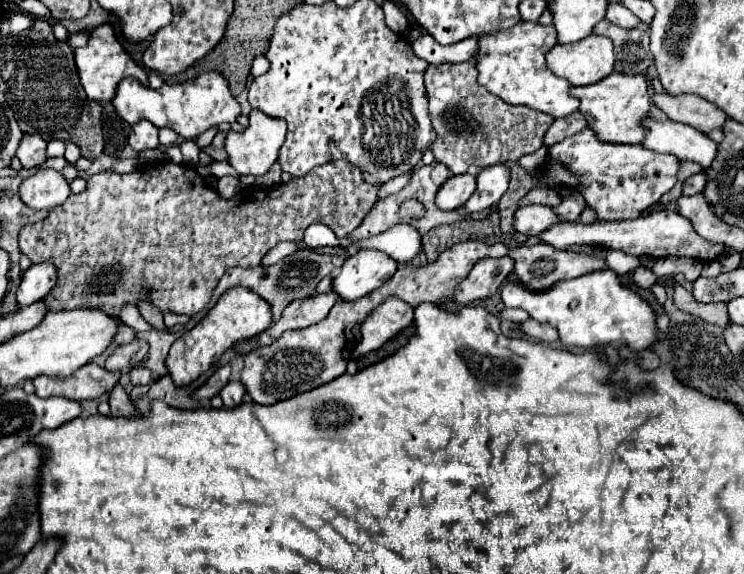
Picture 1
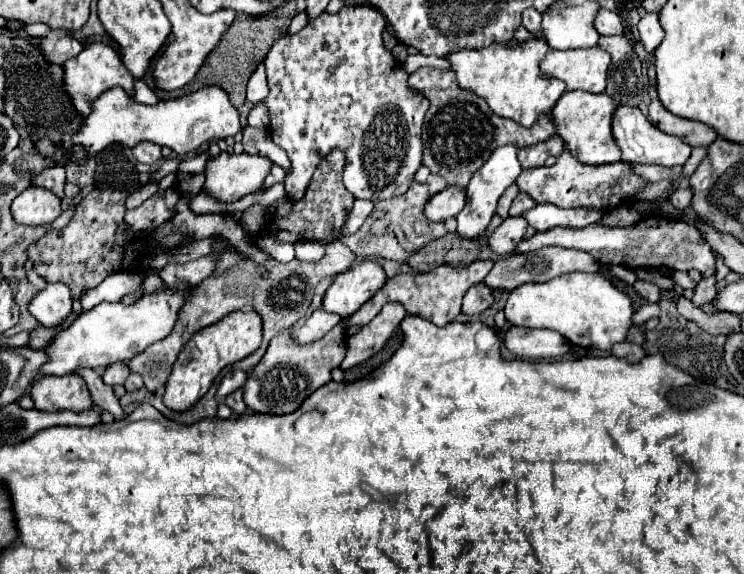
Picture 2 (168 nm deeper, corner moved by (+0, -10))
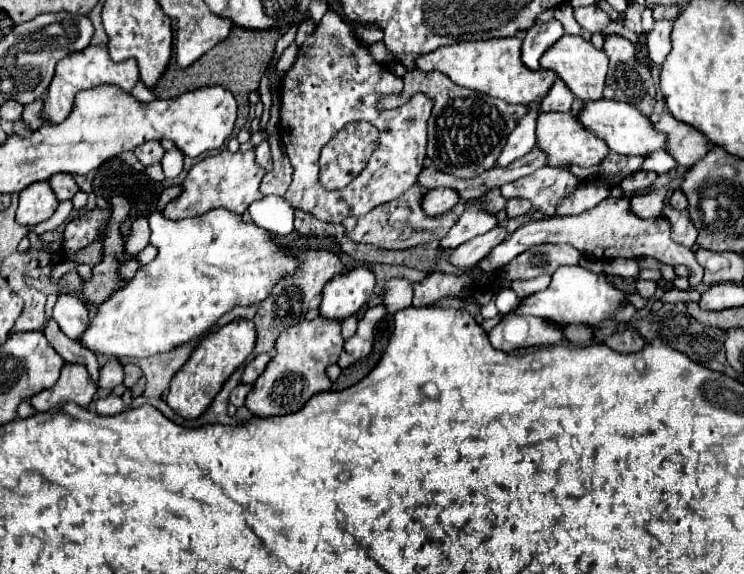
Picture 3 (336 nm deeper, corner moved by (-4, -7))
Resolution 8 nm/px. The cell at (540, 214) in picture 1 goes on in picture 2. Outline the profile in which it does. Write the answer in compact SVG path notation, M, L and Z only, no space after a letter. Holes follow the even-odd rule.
M515 216L515 218L503 220L503 224L489 238L491 250L497 252L497 254L511 254L511 252L515 252L517 244L523 240L527 228L529 228L529 222L523 216Z

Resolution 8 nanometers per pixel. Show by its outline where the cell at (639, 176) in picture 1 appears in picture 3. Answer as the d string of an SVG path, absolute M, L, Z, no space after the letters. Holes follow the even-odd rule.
M541 167L531 175L501 185L501 195L505 199L529 199L537 211L551 217L555 215L559 199L571 193L579 183L581 181L565 167Z

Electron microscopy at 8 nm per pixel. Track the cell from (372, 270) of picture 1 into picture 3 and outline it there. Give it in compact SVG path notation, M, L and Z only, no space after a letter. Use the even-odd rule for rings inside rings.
M355 267L345 275L337 275L323 289L319 315L325 319L347 319L369 301L373 289L375 275L367 267Z

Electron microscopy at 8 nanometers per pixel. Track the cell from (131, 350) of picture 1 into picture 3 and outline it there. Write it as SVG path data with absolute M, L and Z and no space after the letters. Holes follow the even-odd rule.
M109 359L99 373L99 387L105 391L113 391L117 385L123 383L123 367L117 359Z

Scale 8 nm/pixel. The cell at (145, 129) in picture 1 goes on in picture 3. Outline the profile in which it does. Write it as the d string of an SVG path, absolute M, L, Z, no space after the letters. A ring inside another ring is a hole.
M149 141L149 143L143 143L139 145L135 151L135 157L143 163L143 165L153 165L153 163L159 163L161 157L163 157L163 147L159 141Z

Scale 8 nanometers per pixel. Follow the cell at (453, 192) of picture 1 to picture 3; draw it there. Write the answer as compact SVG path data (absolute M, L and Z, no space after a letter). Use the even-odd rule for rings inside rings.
M431 189L425 193L421 207L427 215L437 217L451 211L457 205L457 201L459 201L459 195L453 189Z

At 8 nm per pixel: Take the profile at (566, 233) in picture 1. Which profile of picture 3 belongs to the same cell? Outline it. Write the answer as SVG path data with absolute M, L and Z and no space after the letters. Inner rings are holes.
M613 197L601 201L597 207L575 215L575 217L547 217L539 221L529 221L515 229L505 241L501 241L483 261L477 265L479 275L491 277L493 273L501 271L503 265L507 265L511 259L515 259L519 253L531 249L533 245L541 243L569 243L573 245L579 253L595 257L599 261L615 259L615 257L631 257L631 259L641 259L641 257L655 257L661 263L667 265L685 265L689 269L689 285L695 289L701 285L703 279L703 267L697 263L695 253L679 243L675 243L669 235L669 219L665 217L655 217L655 219L639 219L631 211L631 203L625 197Z

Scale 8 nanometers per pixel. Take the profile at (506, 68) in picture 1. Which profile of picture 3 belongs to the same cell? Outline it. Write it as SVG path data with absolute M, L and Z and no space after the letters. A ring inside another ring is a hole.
M505 37L505 39L489 39L489 41L471 41L471 43L453 43L435 49L433 53L421 55L415 61L415 67L421 71L441 71L451 77L453 83L481 91L491 97L499 97L507 103L527 105L539 95L545 97L555 81L555 73L551 71L529 71L521 63L521 39Z

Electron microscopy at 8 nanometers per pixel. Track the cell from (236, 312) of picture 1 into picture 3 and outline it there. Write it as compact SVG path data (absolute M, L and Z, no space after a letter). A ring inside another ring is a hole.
M233 321L219 331L203 337L189 357L189 361L173 375L171 389L165 397L167 405L179 413L185 419L197 419L207 411L215 395L221 391L223 383L229 379L229 375L249 357L249 353L255 347L255 327L251 321Z

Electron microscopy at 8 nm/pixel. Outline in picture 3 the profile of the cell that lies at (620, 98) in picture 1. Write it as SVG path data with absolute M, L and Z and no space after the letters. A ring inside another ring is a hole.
M575 99L573 109L569 113L539 113L537 119L537 149L541 149L547 155L549 167L569 167L569 165L581 165L581 167L593 167L603 161L603 157L609 153L609 147L605 141L589 133L581 127L577 121L577 113L581 109L581 99Z

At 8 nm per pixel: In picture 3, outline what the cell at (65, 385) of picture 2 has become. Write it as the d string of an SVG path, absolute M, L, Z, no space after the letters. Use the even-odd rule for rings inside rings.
M65 365L59 381L51 389L37 393L29 403L35 407L35 411L49 411L67 401L75 401L81 407L89 407L95 391L97 385L83 365Z

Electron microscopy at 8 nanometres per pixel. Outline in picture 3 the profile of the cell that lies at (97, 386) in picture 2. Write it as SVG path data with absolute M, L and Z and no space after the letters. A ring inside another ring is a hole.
M49 319L43 327L43 335L47 337L47 341L55 347L55 351L65 359L65 363L79 363L79 365L85 365L89 375L93 377L93 381L97 381L99 377L99 365L97 365L97 357L85 349L81 343L69 339L61 329L59 325Z

